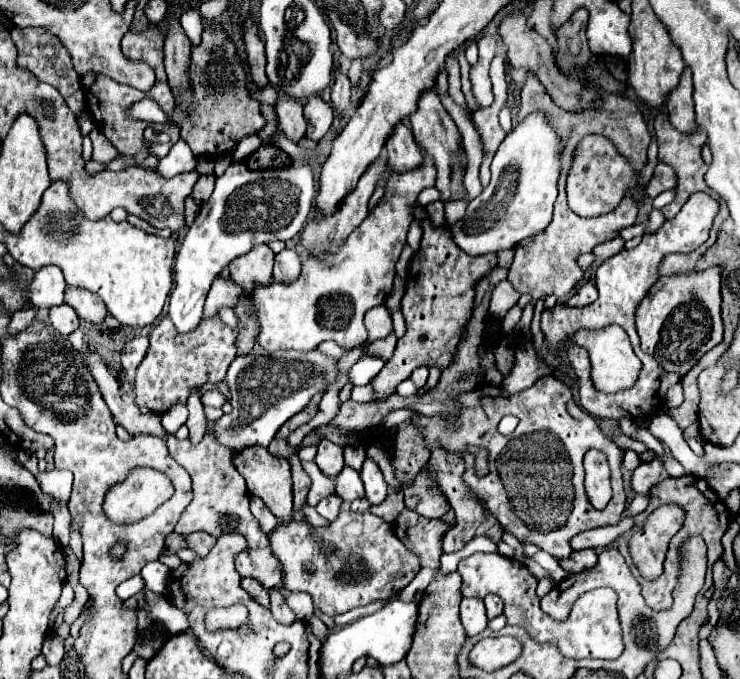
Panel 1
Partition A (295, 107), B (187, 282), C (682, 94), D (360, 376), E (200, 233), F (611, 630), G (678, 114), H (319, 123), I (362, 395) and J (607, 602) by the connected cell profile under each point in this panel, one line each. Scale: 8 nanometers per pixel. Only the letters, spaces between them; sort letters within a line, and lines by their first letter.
A
B E
C G
D
F J
H
I

